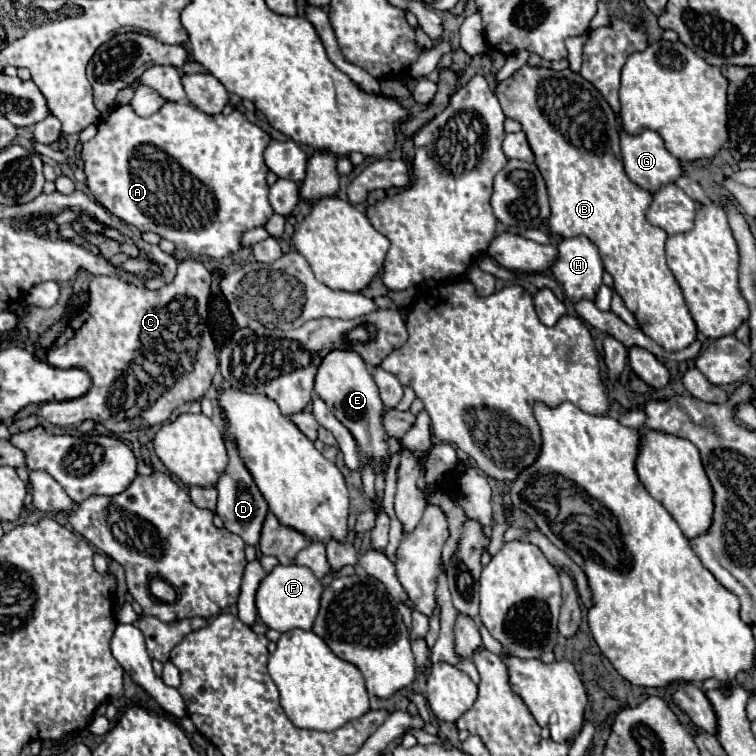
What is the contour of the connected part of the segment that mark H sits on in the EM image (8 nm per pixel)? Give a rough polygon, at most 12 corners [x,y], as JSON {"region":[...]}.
{"region":[[584,236],[562,240],[552,274],[572,302],[594,300],[604,274]]}

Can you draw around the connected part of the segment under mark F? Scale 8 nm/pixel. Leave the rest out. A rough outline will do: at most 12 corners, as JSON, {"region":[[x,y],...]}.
{"region":[[278,564],[256,594],[260,620],[278,632],[310,630],[322,582]]}

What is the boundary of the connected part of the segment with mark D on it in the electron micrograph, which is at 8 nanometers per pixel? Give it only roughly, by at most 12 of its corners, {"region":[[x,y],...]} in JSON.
{"region":[[236,446],[218,480],[216,514],[224,528],[258,546],[268,504]]}

